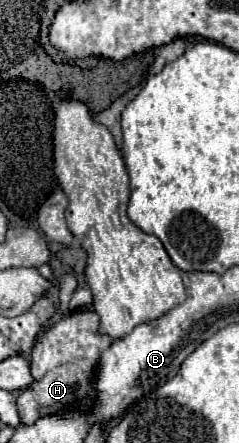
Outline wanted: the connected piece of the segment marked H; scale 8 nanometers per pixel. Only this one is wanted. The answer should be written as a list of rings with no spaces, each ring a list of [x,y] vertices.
[[[74,311],[62,317],[52,329],[36,339],[32,347],[30,371],[34,383],[20,391],[16,405],[22,425],[34,425],[38,419],[48,415],[62,415],[70,409],[82,413],[92,411],[94,399],[98,397],[94,389],[96,365],[106,347],[114,343],[114,337],[100,333],[100,317],[96,311]]]

